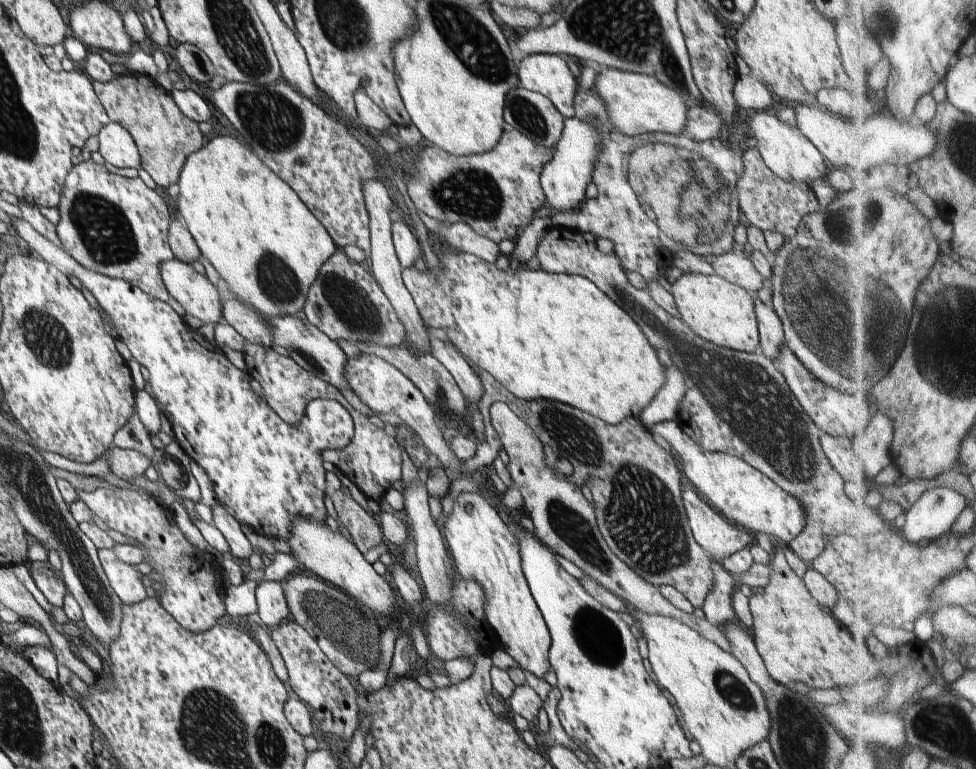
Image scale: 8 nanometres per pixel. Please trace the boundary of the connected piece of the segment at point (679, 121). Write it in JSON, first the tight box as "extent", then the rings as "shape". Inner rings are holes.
{"extent":[594,68,690,135],"shape":[[[603,68],[594,89],[606,102],[609,119],[622,134],[668,133],[682,135],[687,125],[690,106],[687,100],[672,87],[662,84],[656,77],[644,73],[631,73]]]}

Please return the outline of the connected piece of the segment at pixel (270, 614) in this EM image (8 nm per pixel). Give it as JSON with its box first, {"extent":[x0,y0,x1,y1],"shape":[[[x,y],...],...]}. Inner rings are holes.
{"extent":[255,580,289,628],"shape":[[[263,580],[255,588],[257,600],[257,615],[259,622],[264,622],[270,628],[277,627],[288,618],[289,606],[280,581]]]}

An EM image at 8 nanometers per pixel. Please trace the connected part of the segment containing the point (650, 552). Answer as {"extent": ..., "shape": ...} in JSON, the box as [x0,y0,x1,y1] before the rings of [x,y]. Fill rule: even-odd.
{"extent":[476,369,715,608],"shape":[[[482,369],[476,370],[476,372],[483,386],[483,393],[477,405],[479,411],[482,412],[485,424],[484,438],[486,439],[486,442],[482,442],[478,446],[476,456],[482,458],[480,462],[484,462],[484,467],[487,466],[486,464],[494,462],[496,452],[502,448],[500,437],[491,423],[489,408],[495,402],[507,403],[508,406],[516,410],[517,415],[541,440],[544,445],[547,465],[552,465],[556,460],[556,454],[550,454],[550,450],[558,450],[574,466],[574,472],[564,478],[579,487],[583,484],[590,485],[592,496],[594,496],[594,506],[596,506],[597,525],[612,552],[646,582],[657,587],[674,586],[690,601],[694,608],[702,608],[705,598],[715,585],[715,576],[711,565],[712,558],[696,542],[693,532],[690,530],[680,491],[682,472],[678,470],[670,451],[666,451],[652,439],[650,431],[640,418],[628,417],[617,425],[608,424],[586,411],[563,402],[518,398],[505,389],[504,385],[501,385],[489,372]]]}

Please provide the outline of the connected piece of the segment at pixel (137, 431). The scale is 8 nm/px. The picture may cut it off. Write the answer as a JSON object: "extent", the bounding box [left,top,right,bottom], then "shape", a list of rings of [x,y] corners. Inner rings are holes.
{"extent":[111,406,157,460],"shape":[[[135,406],[134,412],[132,413],[132,416],[128,419],[128,422],[126,422],[126,424],[122,428],[120,428],[118,432],[115,432],[111,448],[116,447],[121,449],[137,450],[138,452],[144,453],[146,456],[148,456],[148,458],[150,458],[150,460],[152,460],[152,455],[154,454],[154,450],[157,447],[157,441],[142,424],[142,421],[140,420],[140,417],[135,410]]]}

